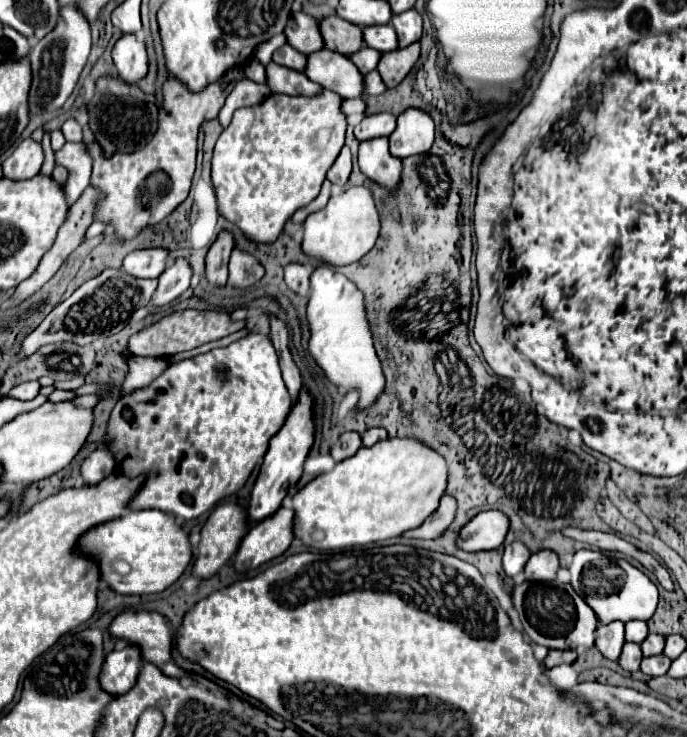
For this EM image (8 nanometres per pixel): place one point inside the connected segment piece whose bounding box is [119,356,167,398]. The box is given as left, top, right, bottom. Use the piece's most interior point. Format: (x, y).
(142, 371)

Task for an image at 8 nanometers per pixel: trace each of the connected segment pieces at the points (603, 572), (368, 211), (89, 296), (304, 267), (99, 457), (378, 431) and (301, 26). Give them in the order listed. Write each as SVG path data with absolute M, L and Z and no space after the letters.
M579 550L569 564L571 586L577 594L593 608L601 624L609 624L615 620L649 620L657 608L657 586L633 564L627 560L609 558L595 550Z
M351 186L343 194L331 196L325 208L307 216L303 250L305 254L329 266L353 264L361 260L375 246L379 230L381 230L381 222L371 190L365 186Z
M113 268L103 270L99 276L81 284L69 298L65 298L47 314L47 318L23 340L19 350L19 360L35 354L43 344L67 342L67 340L77 344L91 344L95 336L103 332L121 330L135 312L135 308L147 306L151 302L155 288L157 288L155 278L143 280L143 278L133 278L123 270L113 270Z
M291 262L285 266L285 282L287 286L301 294L301 296L307 296L307 290L309 290L309 276L311 276L311 266L309 264L297 264L297 262Z
M105 446L91 452L91 456L81 464L85 484L99 484L105 476L113 472L113 468L115 468L115 458Z
M369 428L361 438L363 438L363 446L373 446L375 442L385 440L387 432L385 432L385 428Z
M297 12L289 18L283 34L287 38L287 44L291 44L293 48L297 48L303 54L313 54L323 48L317 20L303 12Z

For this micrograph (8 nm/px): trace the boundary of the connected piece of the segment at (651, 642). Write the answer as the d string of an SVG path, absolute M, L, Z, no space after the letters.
M649 634L647 640L641 644L641 648L643 648L643 656L657 656L665 648L665 636Z

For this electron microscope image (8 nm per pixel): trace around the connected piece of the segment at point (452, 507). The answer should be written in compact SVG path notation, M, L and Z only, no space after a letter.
M445 494L441 498L437 512L433 512L433 516L429 516L429 520L425 520L425 524L421 524L421 528L413 528L403 536L405 538L425 538L425 540L441 538L445 534L445 530L451 526L455 512L457 512L457 500L449 494Z

